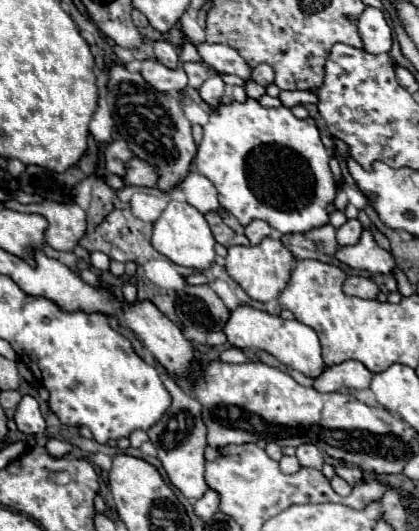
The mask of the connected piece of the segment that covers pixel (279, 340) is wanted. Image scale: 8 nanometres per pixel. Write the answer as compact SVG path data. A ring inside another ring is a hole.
M240 305L238 309L232 311L230 321L224 327L224 333L228 337L228 343L238 347L238 349L252 349L252 351L268 351L270 355L274 355L280 363L302 371L306 377L316 379L324 369L324 361L320 355L320 343L318 343L318 335L314 333L314 329L310 329L308 325L302 325L300 321L292 319L286 321L282 317L264 313L264 311L256 311L248 305Z

